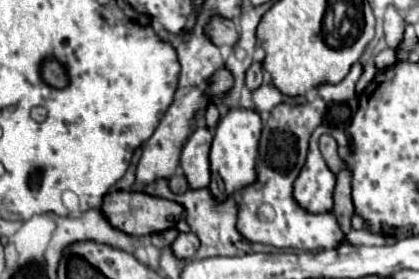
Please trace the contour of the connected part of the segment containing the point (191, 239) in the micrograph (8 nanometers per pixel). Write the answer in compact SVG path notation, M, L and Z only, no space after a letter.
M192 232L180 234L180 236L174 240L174 244L172 244L174 254L176 254L178 258L192 258L192 256L196 254L196 248L198 248L198 246L200 246L200 242L198 242L198 238L196 238Z

